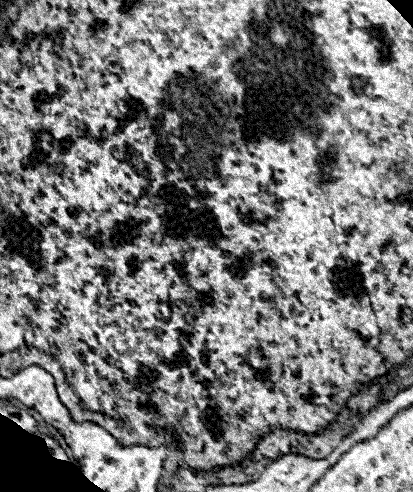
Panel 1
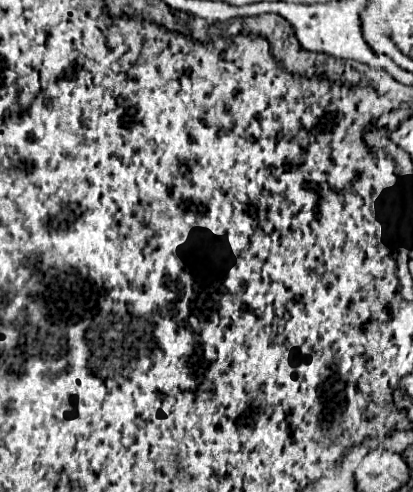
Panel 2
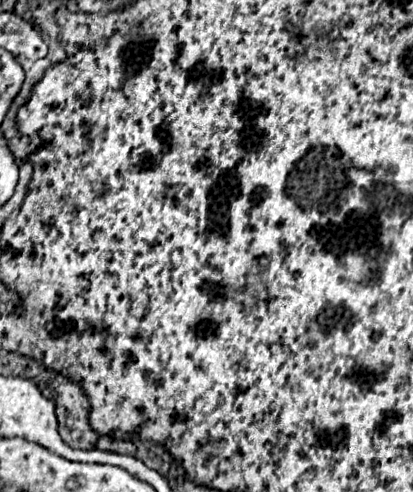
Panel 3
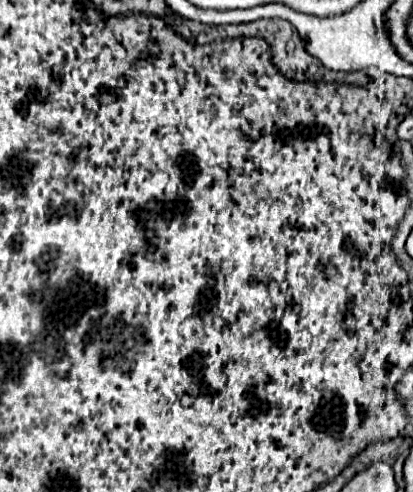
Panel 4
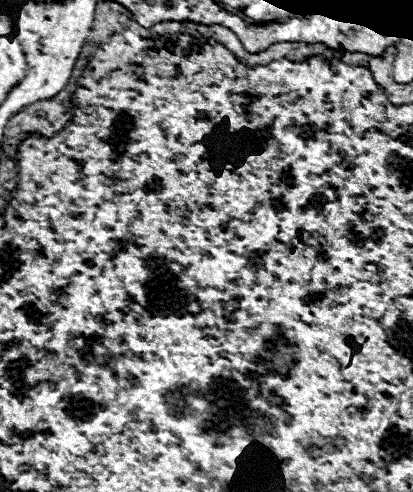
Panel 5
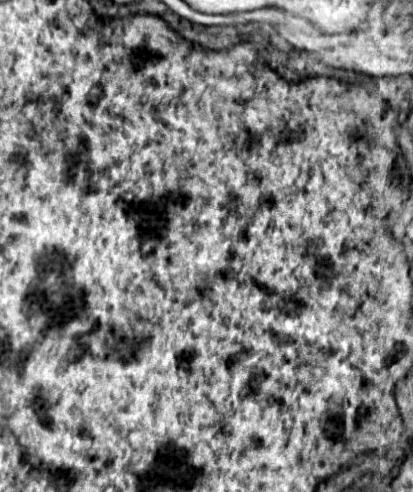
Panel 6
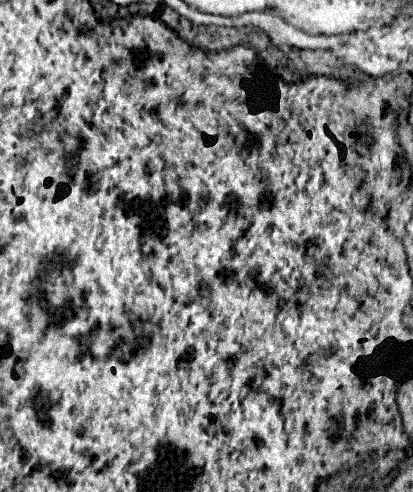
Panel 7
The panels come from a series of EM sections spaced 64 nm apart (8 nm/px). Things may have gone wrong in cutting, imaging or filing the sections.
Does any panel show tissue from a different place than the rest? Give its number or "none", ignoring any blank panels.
none

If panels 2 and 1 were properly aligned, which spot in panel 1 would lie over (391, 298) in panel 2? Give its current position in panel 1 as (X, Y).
(39, 340)

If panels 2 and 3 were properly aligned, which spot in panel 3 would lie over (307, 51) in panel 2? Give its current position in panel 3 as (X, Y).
(54, 403)

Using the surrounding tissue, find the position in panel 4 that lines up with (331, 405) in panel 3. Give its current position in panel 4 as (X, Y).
(41, 130)

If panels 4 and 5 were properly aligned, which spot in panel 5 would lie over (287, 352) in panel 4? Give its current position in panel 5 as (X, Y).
(330, 196)

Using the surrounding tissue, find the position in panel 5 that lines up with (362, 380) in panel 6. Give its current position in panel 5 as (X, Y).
(377, 131)

